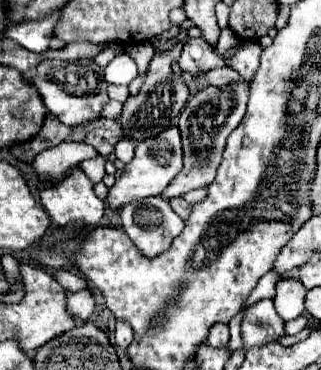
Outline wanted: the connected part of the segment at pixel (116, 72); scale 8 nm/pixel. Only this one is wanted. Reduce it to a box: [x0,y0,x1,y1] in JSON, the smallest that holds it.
[103,53,137,85]

